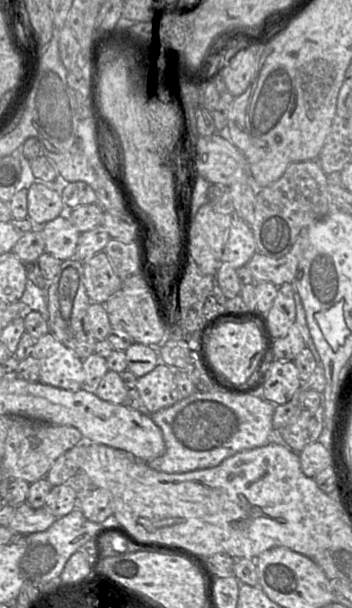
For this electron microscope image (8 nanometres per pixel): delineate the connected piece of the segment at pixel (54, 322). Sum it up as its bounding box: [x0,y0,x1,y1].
[46,258,96,359]

